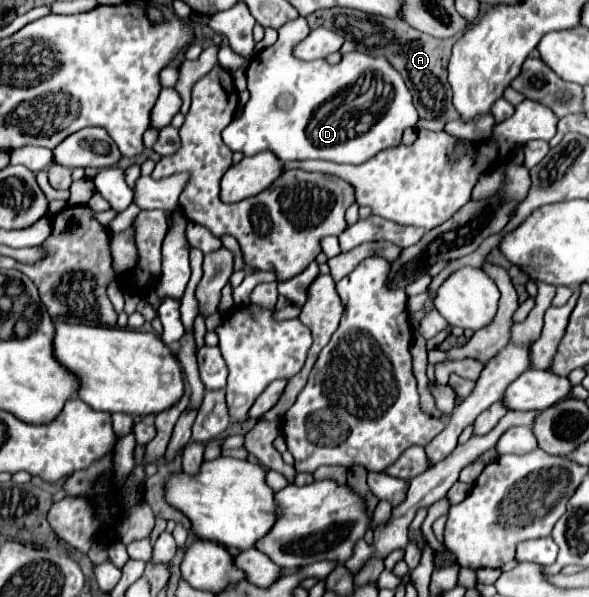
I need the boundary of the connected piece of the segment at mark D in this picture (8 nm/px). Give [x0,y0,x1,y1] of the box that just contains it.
[223,17,417,165]

